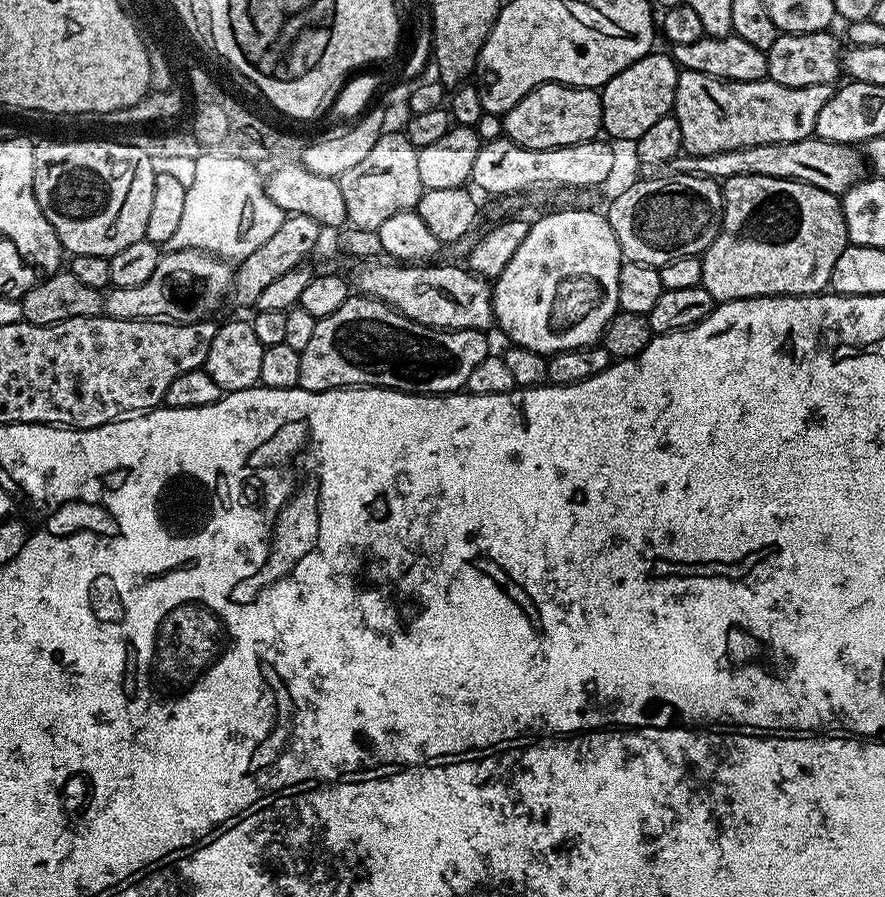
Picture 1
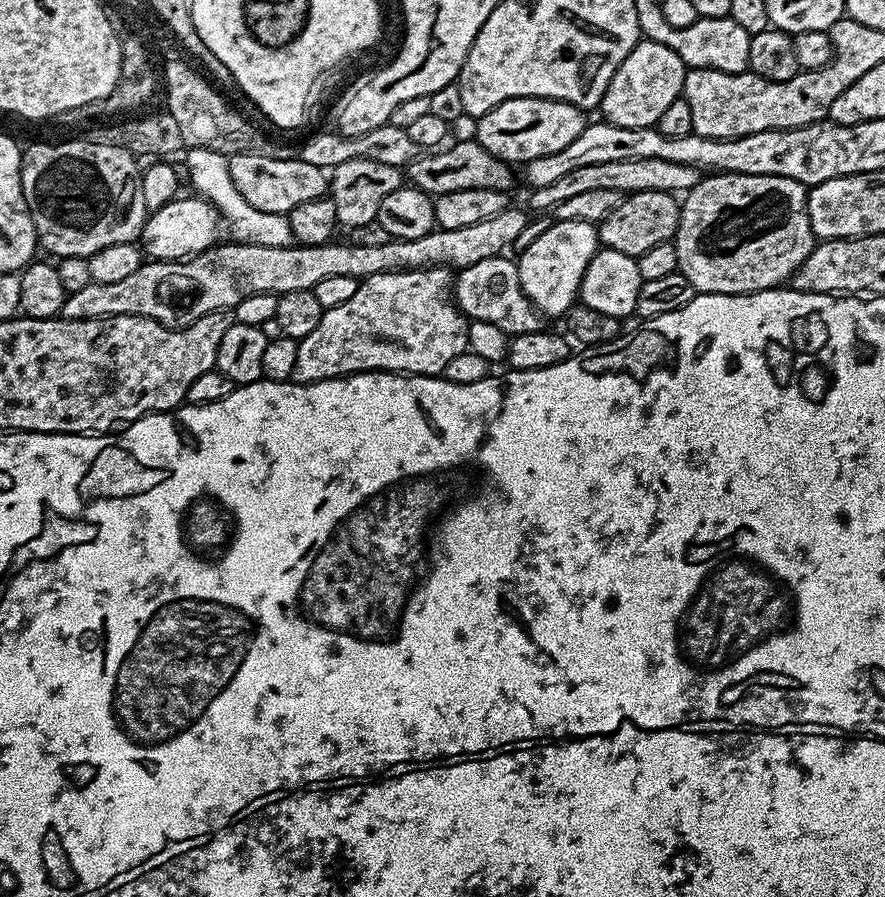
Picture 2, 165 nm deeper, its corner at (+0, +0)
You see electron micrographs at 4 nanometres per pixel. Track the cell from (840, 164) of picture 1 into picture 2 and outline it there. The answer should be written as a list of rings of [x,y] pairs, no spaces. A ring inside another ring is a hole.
[[[625,158],[622,162],[597,162],[590,166],[578,166],[570,170],[570,174],[562,174],[562,178],[550,182],[550,186],[535,189],[527,207],[533,213],[544,214],[555,209],[557,204],[566,202],[566,198],[574,198],[589,190],[614,190],[621,194],[658,190],[686,194],[701,178],[701,169],[682,162],[666,162],[666,158]]]

